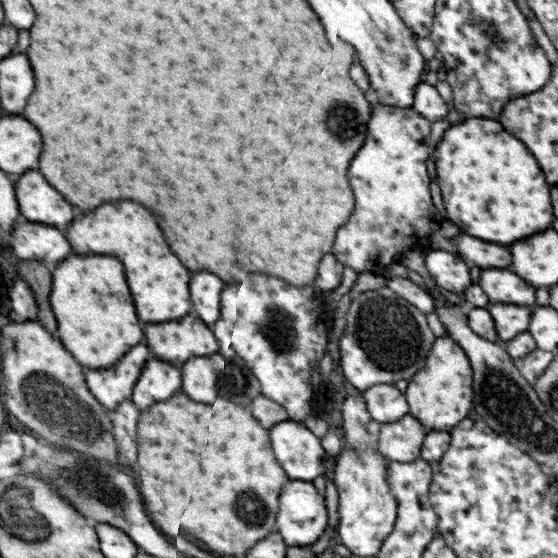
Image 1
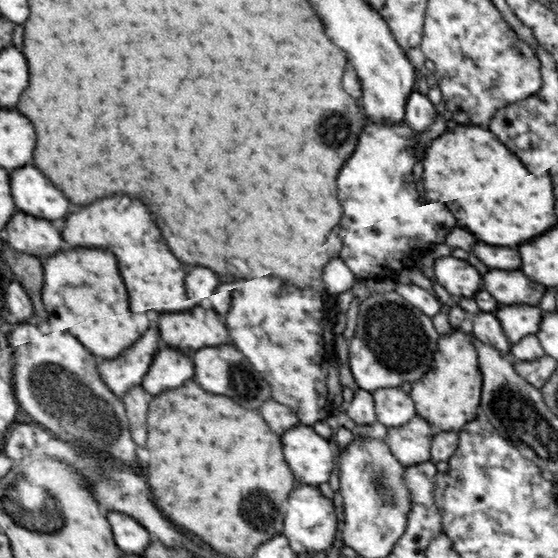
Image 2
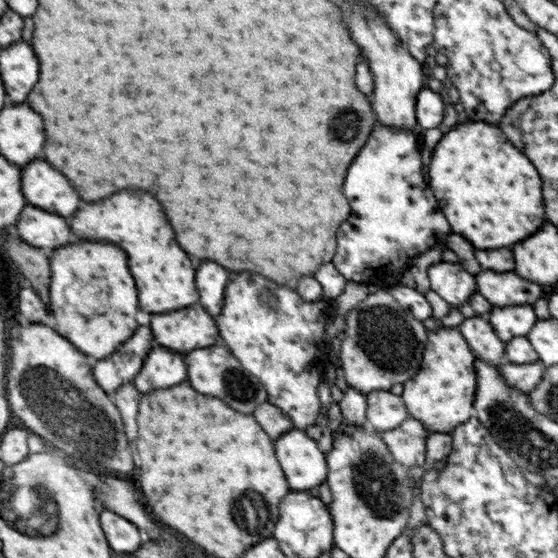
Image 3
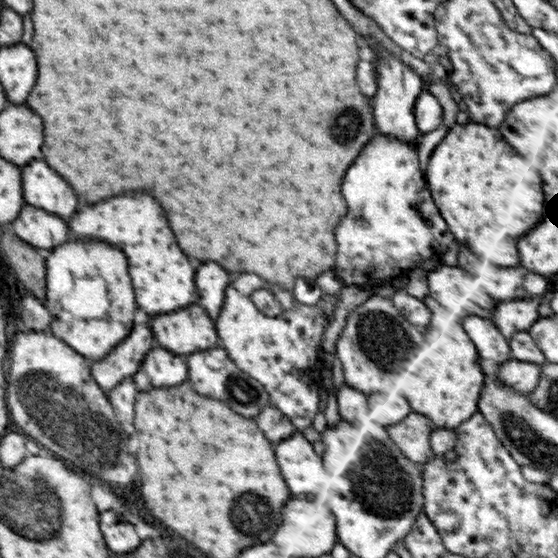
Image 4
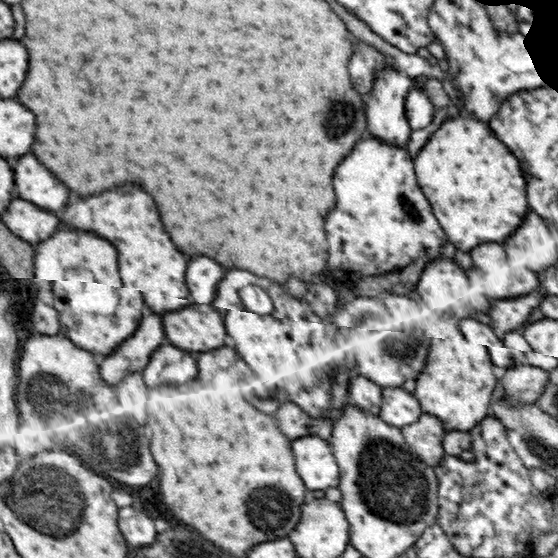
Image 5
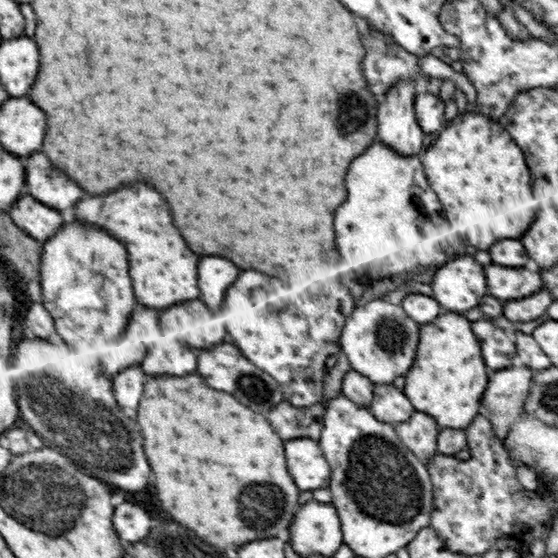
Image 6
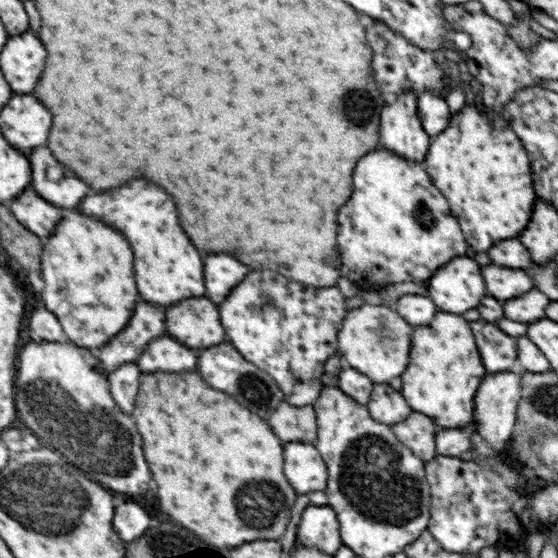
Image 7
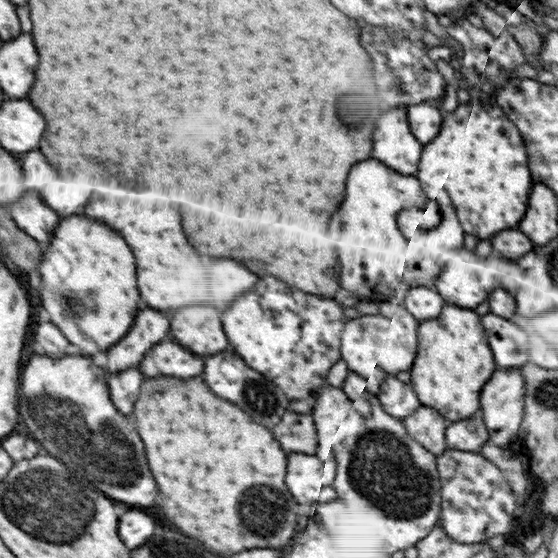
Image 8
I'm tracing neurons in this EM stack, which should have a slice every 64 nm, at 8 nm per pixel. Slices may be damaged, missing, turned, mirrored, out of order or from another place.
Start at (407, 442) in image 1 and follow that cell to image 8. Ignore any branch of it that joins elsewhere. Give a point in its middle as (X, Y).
(427, 427)

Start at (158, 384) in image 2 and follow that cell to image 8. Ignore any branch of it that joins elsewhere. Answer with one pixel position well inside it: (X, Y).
(171, 361)

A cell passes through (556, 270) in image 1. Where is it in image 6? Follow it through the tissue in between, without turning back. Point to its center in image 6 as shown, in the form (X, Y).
(546, 245)

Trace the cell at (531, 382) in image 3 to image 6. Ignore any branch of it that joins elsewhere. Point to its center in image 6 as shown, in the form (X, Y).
(511, 387)

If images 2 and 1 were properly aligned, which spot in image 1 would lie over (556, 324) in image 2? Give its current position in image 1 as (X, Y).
(549, 321)

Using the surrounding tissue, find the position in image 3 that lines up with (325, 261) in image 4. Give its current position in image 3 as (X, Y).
(327, 258)

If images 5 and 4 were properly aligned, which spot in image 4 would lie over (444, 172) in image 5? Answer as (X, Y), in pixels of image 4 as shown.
(455, 175)

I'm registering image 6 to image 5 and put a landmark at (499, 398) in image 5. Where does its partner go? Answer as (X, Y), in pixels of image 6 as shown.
(489, 397)

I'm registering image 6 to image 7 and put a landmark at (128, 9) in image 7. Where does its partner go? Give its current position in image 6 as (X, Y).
(125, 10)

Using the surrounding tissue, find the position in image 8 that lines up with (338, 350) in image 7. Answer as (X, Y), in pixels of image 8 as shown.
(340, 359)

